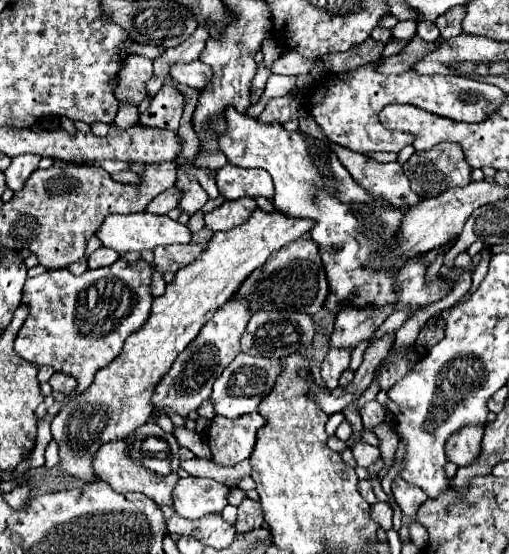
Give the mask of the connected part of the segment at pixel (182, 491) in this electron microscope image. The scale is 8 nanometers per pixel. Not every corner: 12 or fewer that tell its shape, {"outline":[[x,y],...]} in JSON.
{"outline":[[202,477],[178,479],[172,509],[200,519],[228,505],[228,487]]}

